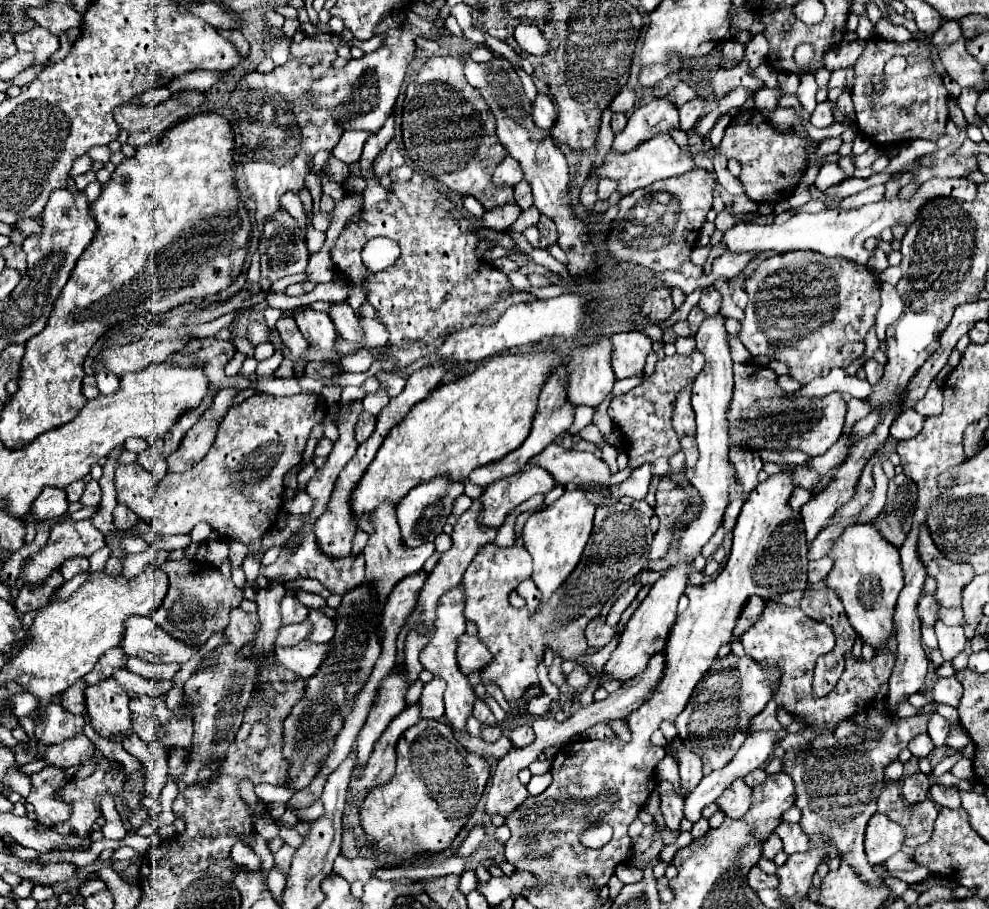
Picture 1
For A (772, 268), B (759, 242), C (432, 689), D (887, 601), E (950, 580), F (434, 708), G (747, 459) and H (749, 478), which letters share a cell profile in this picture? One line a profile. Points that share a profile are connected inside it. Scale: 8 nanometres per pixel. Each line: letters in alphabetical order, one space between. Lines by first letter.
A
B
C F
D
E
G H

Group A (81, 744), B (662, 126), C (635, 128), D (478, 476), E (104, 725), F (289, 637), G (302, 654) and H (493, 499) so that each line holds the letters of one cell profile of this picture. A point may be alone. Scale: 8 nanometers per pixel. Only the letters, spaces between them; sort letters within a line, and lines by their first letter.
A
B C
D
E
F
G
H

